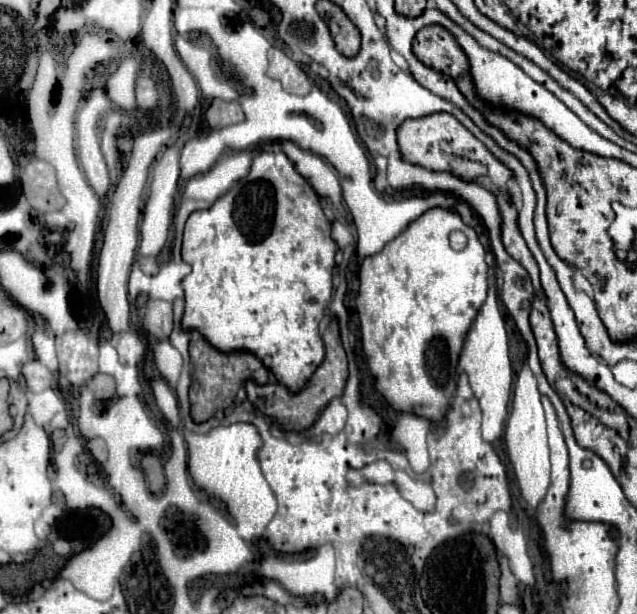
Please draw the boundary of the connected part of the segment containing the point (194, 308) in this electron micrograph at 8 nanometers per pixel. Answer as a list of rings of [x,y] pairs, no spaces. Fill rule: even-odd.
[[[259,152],[253,158],[253,166],[247,178],[239,180],[227,194],[223,194],[211,208],[207,210],[197,210],[189,216],[185,224],[185,234],[183,234],[183,260],[191,264],[191,274],[183,280],[183,290],[185,290],[185,314],[183,314],[183,328],[185,330],[199,330],[215,348],[221,352],[231,352],[231,350],[247,350],[253,352],[273,374],[275,378],[285,384],[291,392],[299,392],[305,382],[311,378],[315,368],[323,362],[325,358],[325,346],[319,334],[319,322],[325,316],[325,308],[331,300],[331,290],[333,290],[333,266],[335,266],[335,252],[337,244],[331,238],[331,222],[325,218],[319,196],[311,188],[311,184],[295,170],[293,162],[285,152]]]

